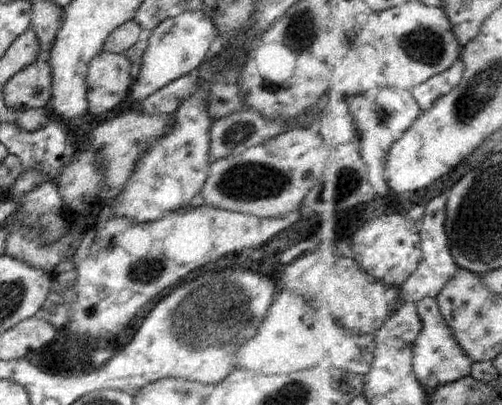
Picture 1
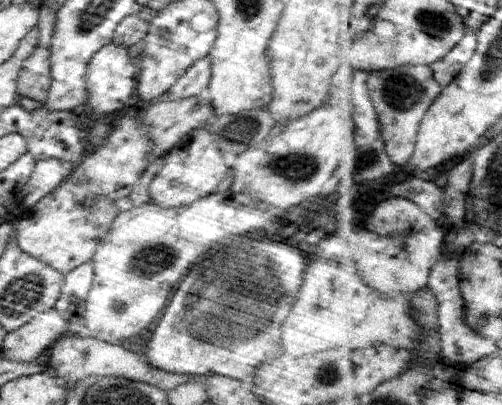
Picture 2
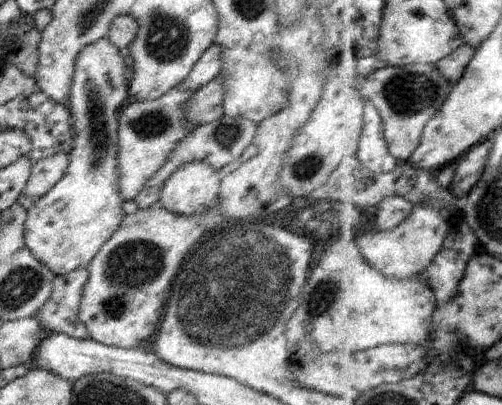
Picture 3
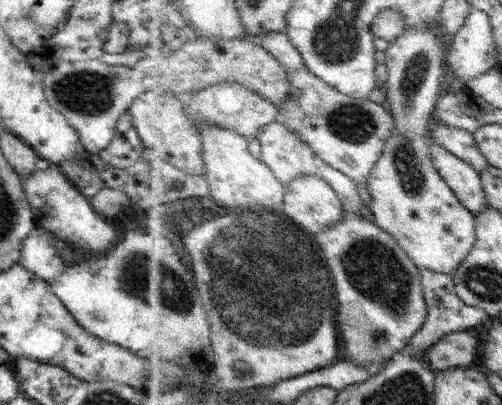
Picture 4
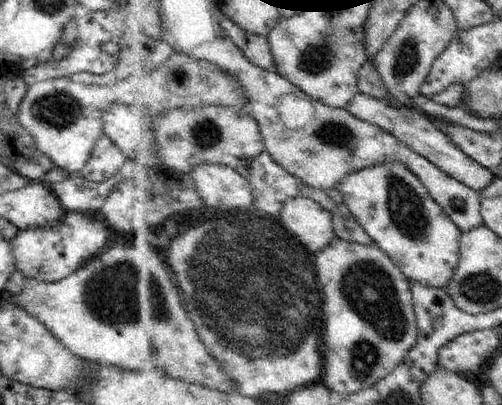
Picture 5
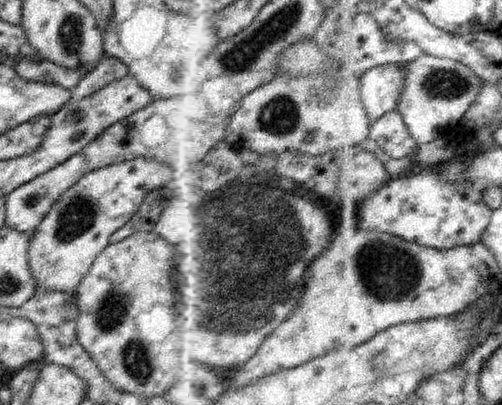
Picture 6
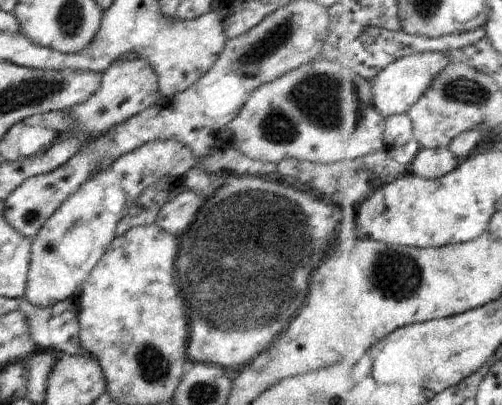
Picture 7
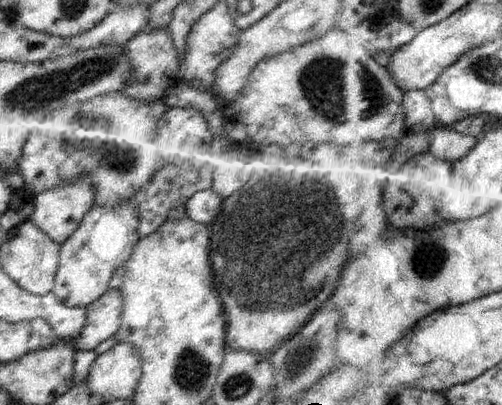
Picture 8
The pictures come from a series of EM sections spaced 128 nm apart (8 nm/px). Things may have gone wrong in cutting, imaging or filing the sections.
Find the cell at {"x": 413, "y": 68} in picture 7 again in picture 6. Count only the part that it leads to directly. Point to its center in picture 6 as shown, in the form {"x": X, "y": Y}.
{"x": 381, "y": 89}

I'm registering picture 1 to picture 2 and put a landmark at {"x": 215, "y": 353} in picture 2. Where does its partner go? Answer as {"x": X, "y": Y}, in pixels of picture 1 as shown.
{"x": 190, "y": 366}

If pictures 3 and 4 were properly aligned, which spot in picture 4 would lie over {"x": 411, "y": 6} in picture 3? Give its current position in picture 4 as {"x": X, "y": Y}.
{"x": 90, "y": 6}

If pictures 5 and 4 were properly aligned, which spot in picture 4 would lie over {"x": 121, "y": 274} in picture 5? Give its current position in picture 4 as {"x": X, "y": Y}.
{"x": 132, "y": 256}

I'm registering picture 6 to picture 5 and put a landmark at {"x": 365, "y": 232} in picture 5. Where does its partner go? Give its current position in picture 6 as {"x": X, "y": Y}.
{"x": 124, "y": 226}

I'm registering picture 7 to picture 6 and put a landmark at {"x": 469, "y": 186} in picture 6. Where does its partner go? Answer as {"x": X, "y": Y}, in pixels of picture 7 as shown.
{"x": 469, "y": 191}

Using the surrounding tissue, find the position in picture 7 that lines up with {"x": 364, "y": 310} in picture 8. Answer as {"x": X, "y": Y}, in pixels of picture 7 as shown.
{"x": 336, "y": 326}

